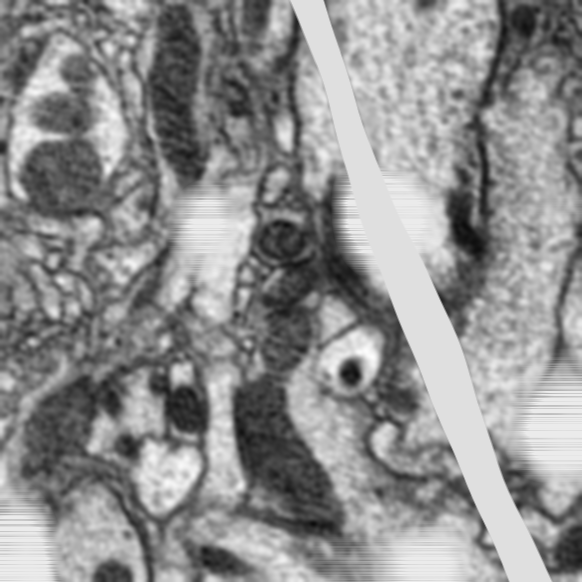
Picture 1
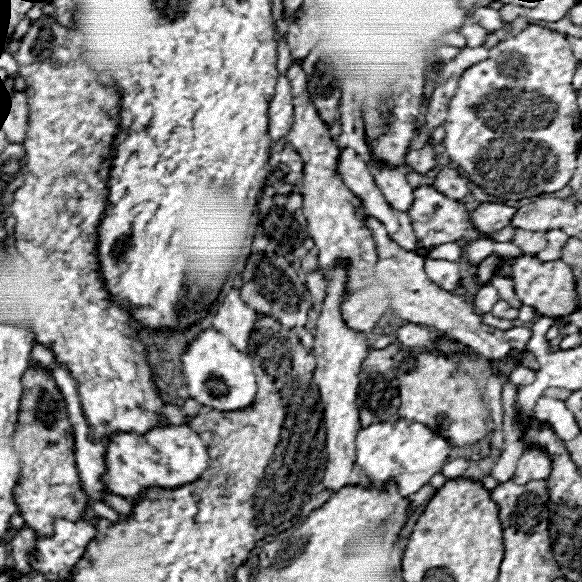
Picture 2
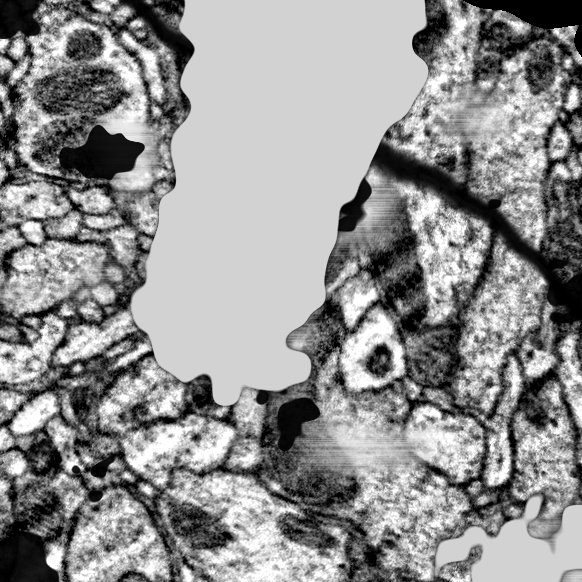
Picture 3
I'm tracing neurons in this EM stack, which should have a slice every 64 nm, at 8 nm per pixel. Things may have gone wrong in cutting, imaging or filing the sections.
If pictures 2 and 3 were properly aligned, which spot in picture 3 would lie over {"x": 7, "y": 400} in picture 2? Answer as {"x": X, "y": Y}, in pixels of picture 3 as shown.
{"x": 574, "y": 396}

